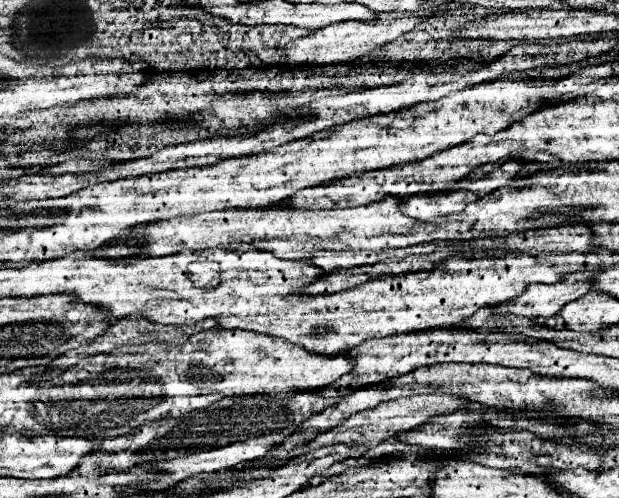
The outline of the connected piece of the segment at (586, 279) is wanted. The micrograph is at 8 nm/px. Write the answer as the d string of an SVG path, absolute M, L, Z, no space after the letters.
M588 271L580 273L570 273L562 277L558 283L532 283L528 285L522 295L510 299L507 303L502 303L494 307L497 315L507 315L516 313L522 317L552 317L556 315L566 303L578 299L580 295L590 291L594 275Z

